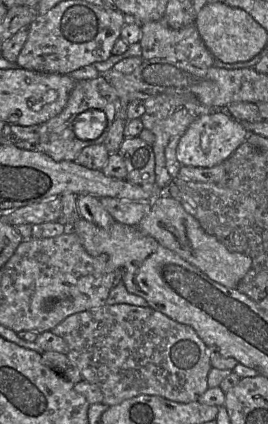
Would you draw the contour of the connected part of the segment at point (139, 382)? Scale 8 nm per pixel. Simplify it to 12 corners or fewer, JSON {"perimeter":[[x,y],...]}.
{"perimeter":[[104,305],[51,332],[103,404],[198,401],[206,344],[149,306]]}

